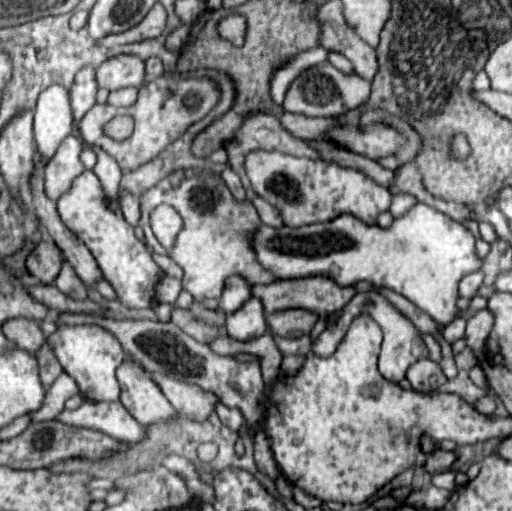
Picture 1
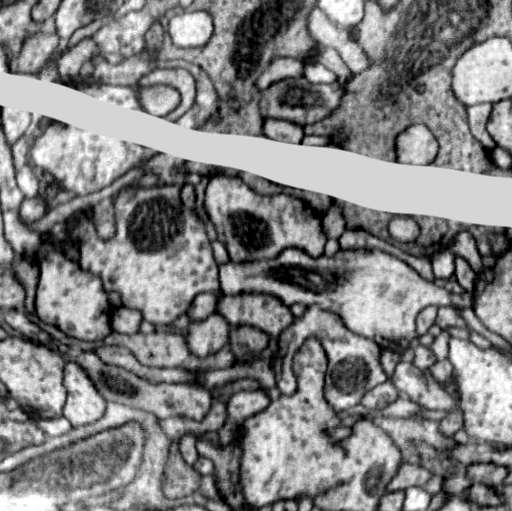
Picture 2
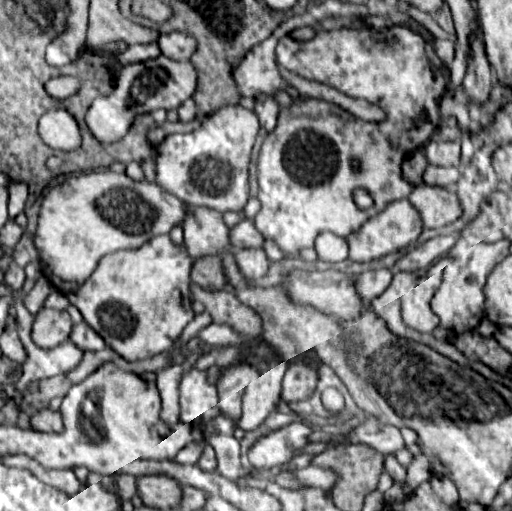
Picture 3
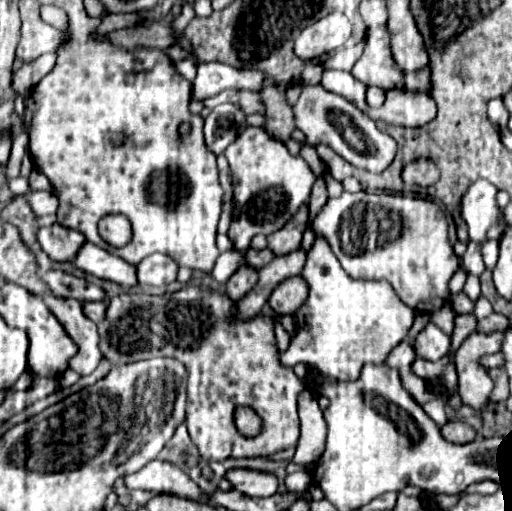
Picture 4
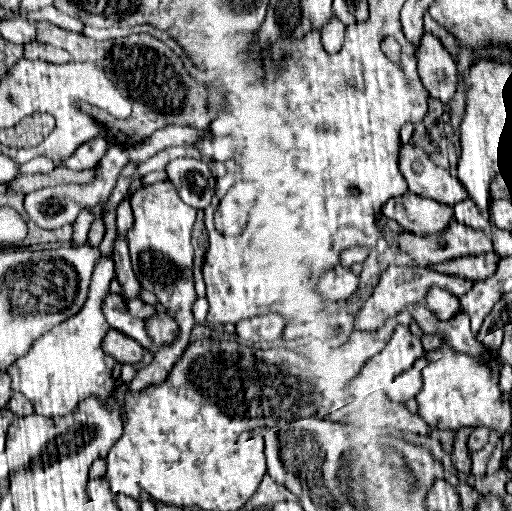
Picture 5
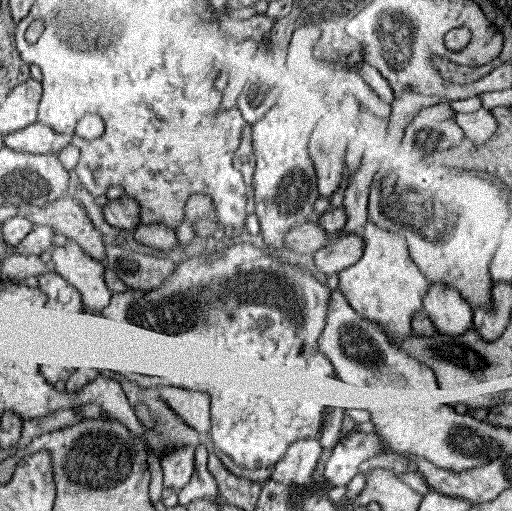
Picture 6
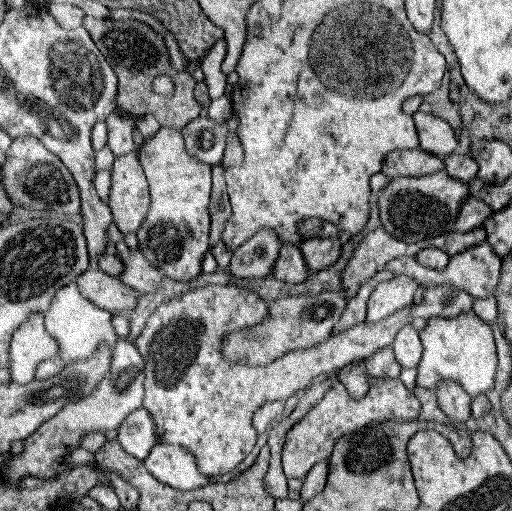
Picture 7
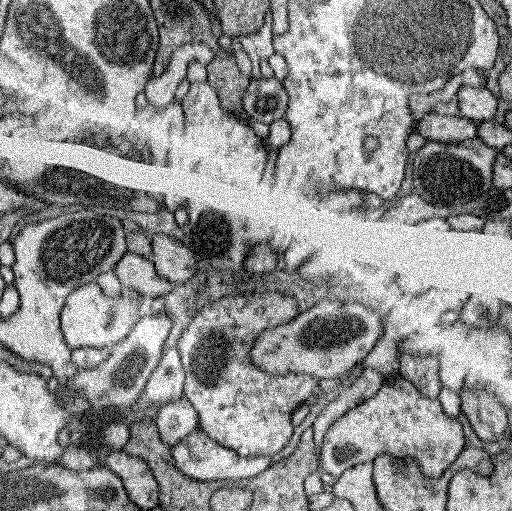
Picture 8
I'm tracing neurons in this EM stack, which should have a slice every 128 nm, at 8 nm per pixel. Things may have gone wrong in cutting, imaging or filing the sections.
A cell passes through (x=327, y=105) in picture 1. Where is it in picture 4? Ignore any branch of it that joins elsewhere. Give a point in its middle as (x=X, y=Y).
(x=326, y=119)

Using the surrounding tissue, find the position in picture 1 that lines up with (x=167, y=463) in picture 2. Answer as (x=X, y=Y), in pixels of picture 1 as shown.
(x=223, y=433)

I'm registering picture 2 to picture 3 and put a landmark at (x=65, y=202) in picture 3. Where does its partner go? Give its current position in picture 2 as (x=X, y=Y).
(x=401, y=263)

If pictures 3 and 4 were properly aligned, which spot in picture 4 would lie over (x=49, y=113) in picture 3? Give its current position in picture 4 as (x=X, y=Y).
(x=428, y=135)

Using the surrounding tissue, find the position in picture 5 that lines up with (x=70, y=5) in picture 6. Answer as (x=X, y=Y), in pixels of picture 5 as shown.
(x=376, y=66)

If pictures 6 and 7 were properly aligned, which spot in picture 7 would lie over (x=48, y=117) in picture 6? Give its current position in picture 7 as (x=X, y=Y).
(x=409, y=149)

